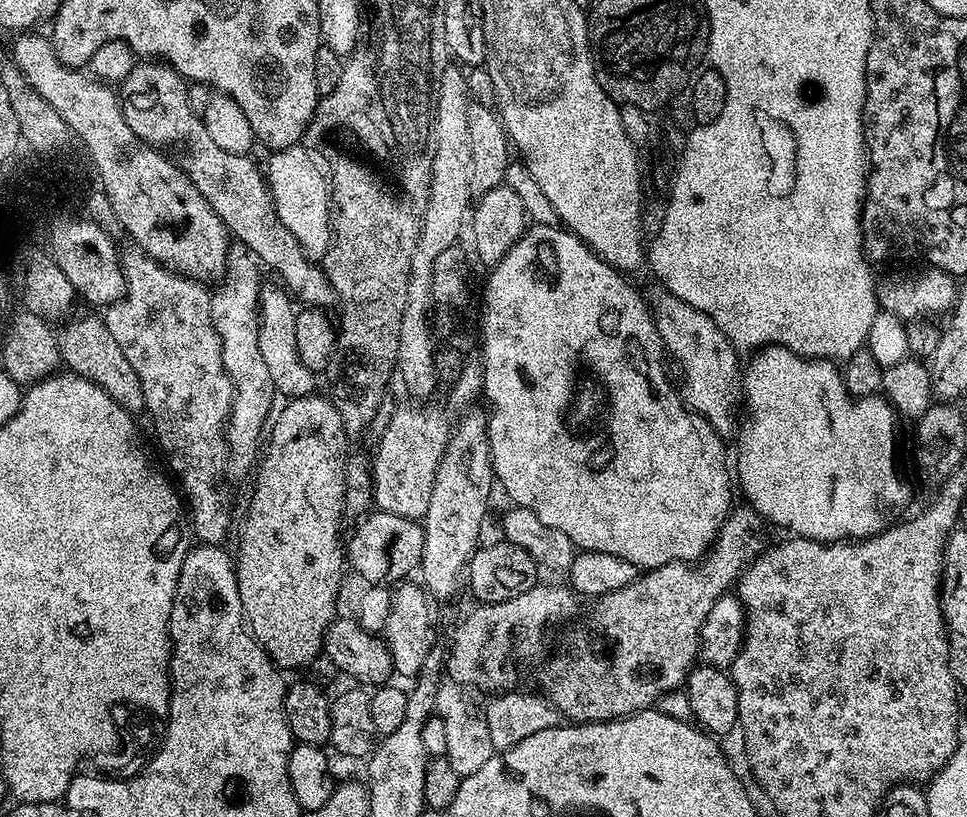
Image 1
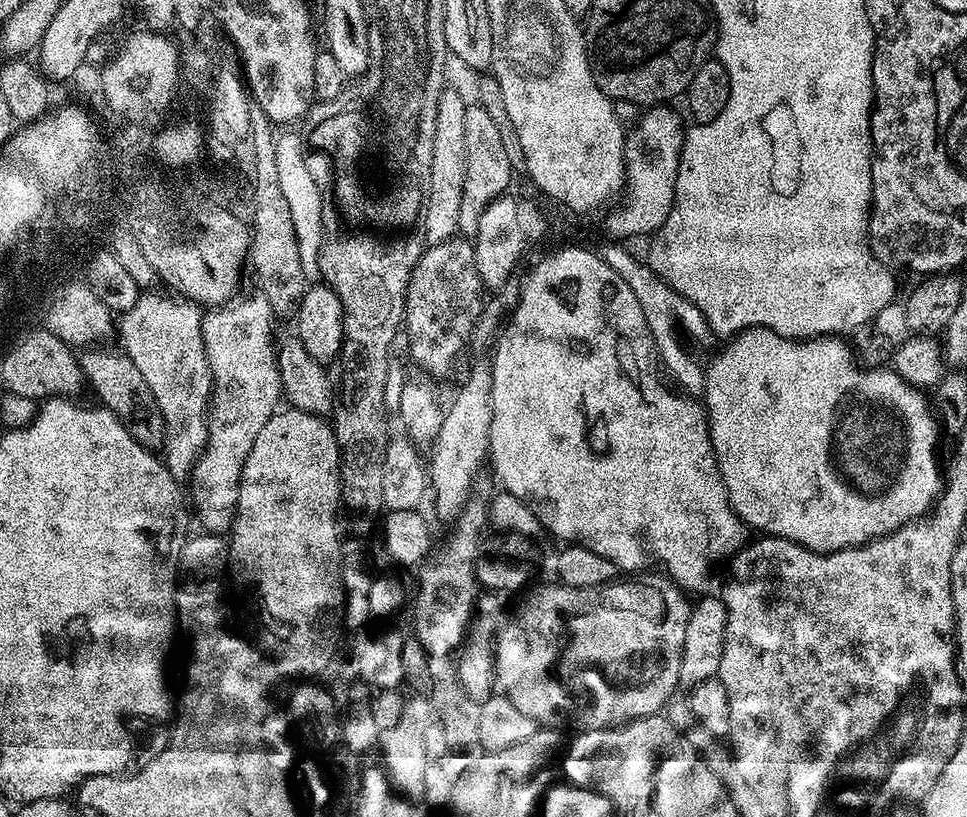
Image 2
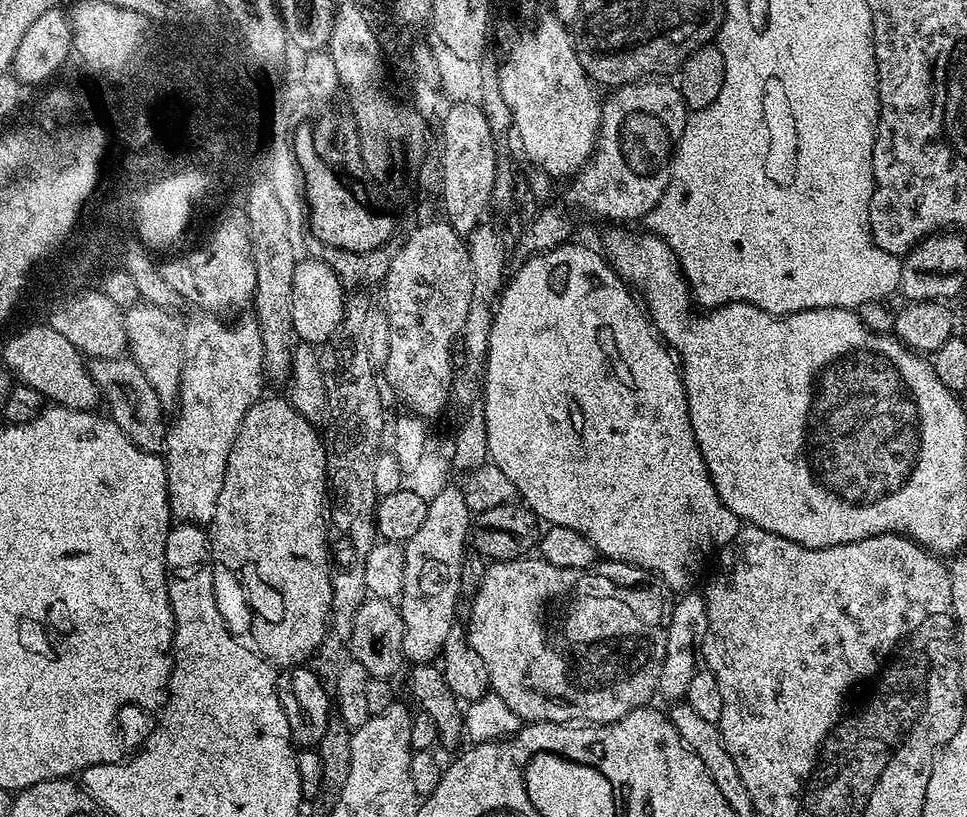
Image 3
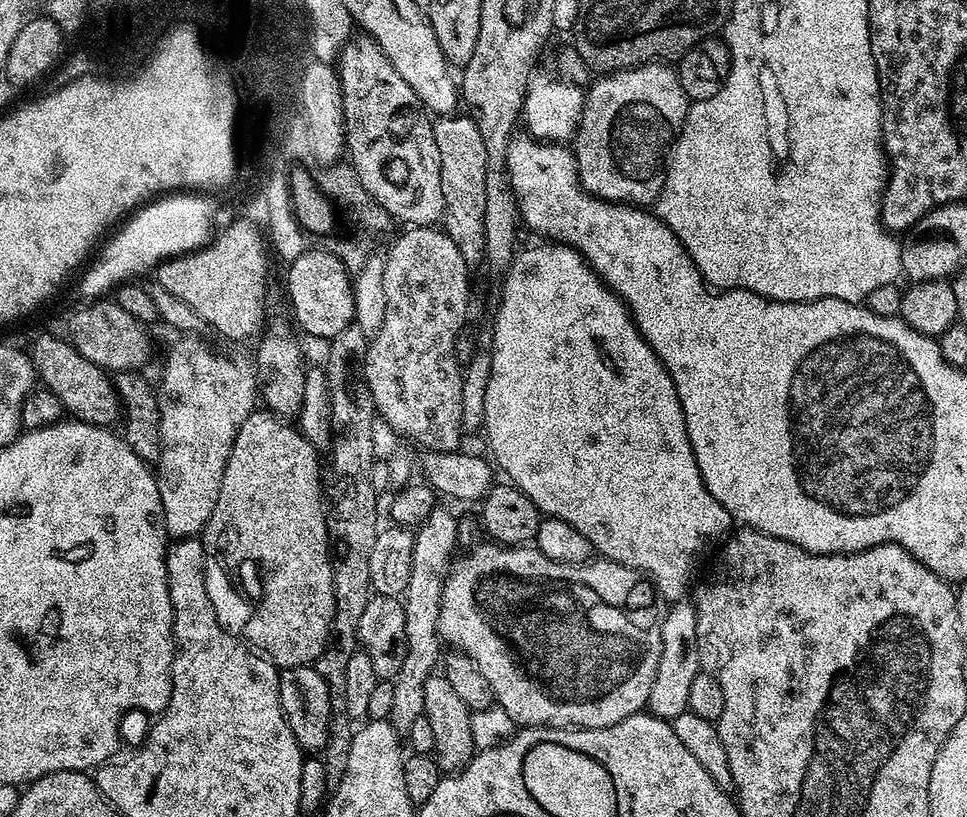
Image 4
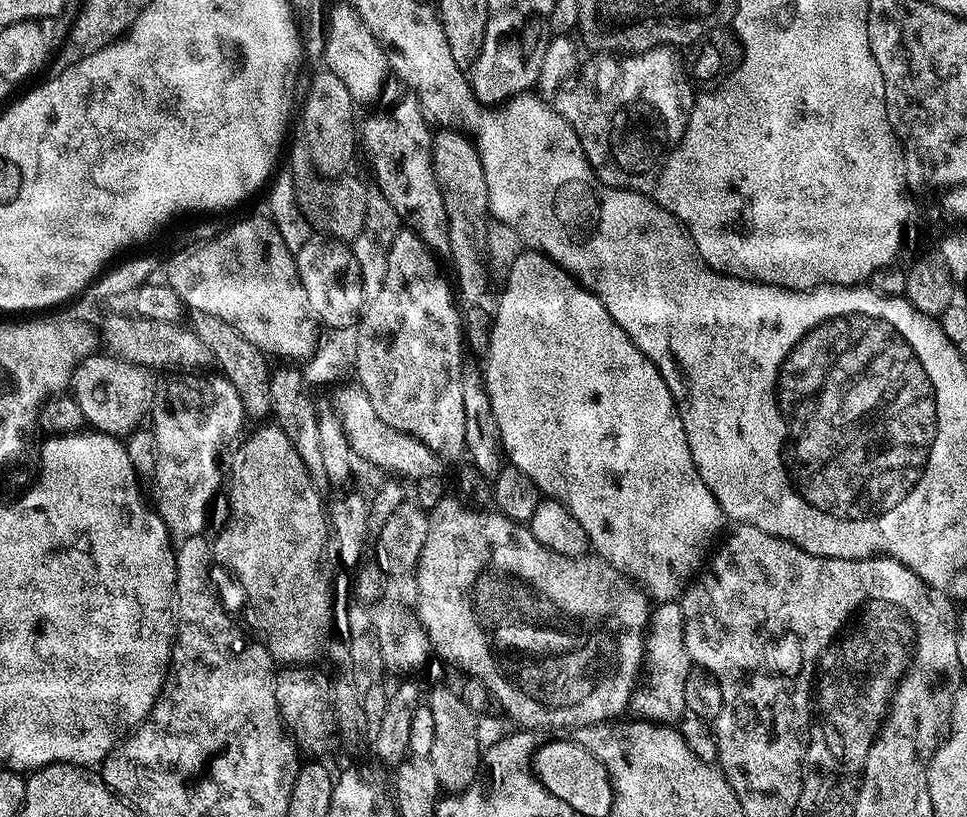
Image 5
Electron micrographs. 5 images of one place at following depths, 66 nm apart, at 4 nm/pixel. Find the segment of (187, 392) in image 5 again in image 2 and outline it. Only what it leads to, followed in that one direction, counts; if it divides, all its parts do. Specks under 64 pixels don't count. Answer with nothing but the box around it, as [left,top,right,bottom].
[190,294,282,534]

